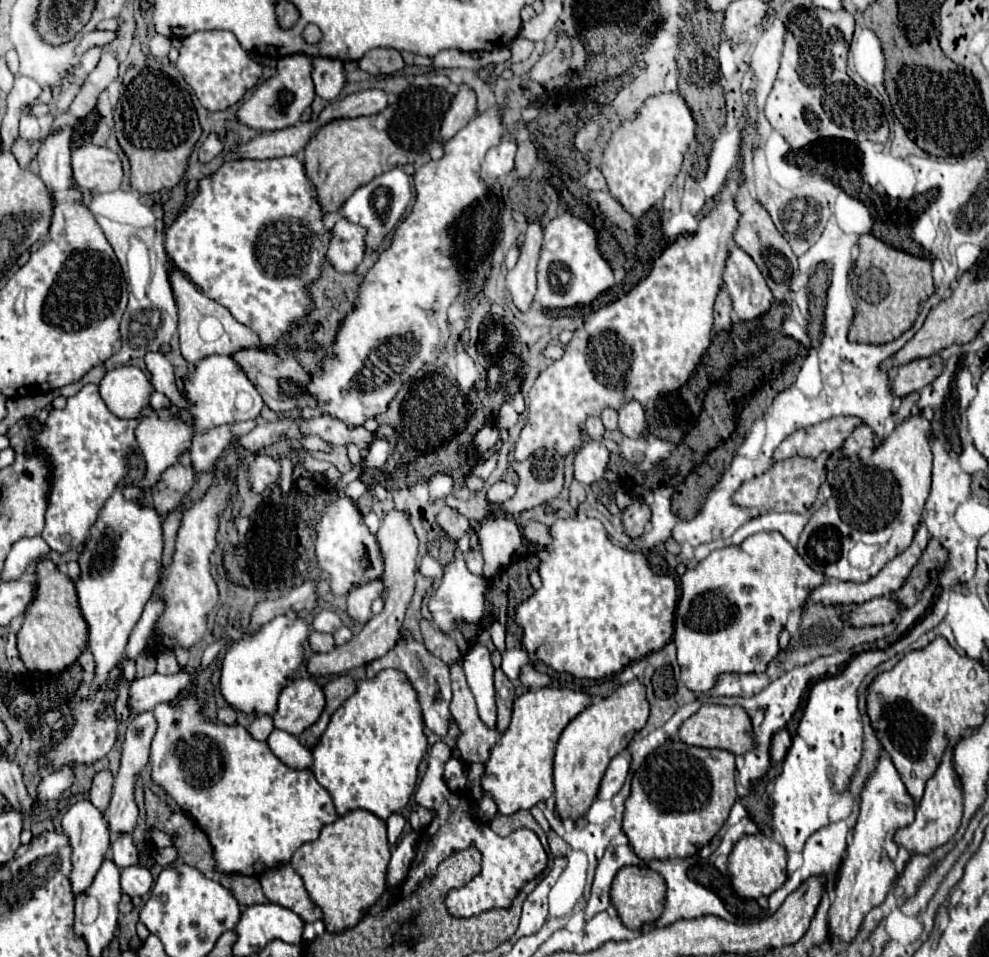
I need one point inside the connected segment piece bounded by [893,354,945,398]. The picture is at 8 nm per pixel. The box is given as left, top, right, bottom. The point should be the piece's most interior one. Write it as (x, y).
(913, 376)

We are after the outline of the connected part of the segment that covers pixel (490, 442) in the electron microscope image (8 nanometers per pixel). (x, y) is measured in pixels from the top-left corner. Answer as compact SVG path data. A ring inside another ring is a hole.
M483 426L475 436L475 448L485 454L489 448L493 448L499 440L499 430L495 426Z

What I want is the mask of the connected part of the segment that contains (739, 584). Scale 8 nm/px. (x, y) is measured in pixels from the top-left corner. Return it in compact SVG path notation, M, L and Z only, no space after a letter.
M759 532L739 546L713 550L697 568L687 570L681 578L681 596L675 608L677 662L681 668L683 684L693 692L711 690L721 674L751 674L765 672L767 664L779 654L779 634L787 624L789 612L801 610L807 596L821 586L823 574L815 572L799 556L795 546L779 532Z

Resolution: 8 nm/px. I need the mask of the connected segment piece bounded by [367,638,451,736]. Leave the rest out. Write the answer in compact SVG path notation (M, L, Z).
M401 638L391 652L387 652L383 658L377 658L375 662L367 664L367 678L375 678L375 674L381 672L383 668L397 668L407 676L413 690L417 692L417 700L419 700L419 706L421 706L423 720L425 720L427 728L433 730L439 736L445 736L449 720L451 720L451 714L449 714L449 702L451 702L449 666L443 664L437 656L433 656L423 644L419 644L411 638L409 640Z

